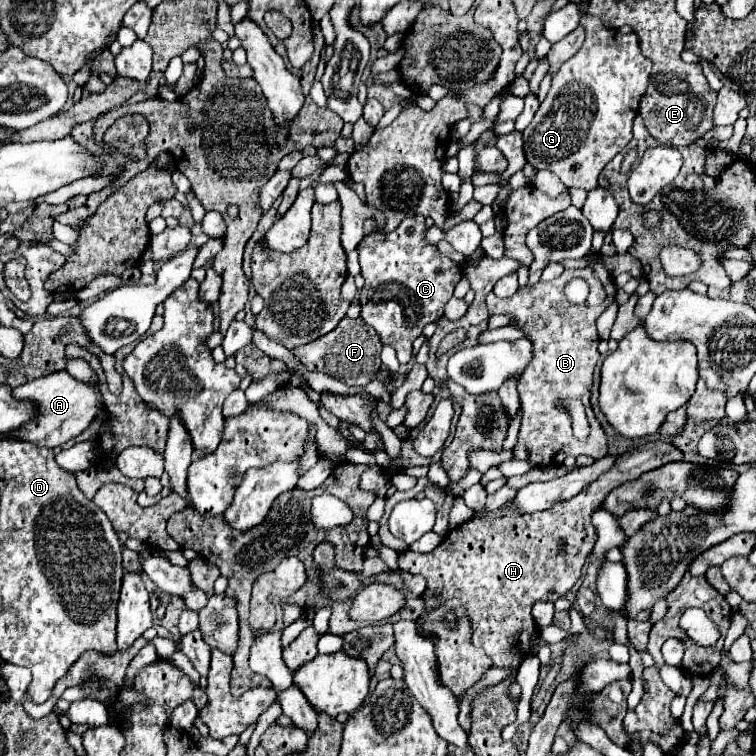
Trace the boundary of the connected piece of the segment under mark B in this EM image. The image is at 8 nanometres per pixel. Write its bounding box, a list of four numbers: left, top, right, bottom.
[486,260,616,466]

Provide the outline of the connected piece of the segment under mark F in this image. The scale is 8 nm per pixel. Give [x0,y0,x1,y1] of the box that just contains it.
[292,316,382,388]

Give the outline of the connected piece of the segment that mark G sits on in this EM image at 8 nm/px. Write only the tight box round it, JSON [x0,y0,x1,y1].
[524,14,652,192]

